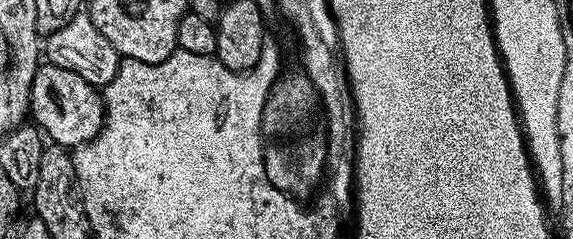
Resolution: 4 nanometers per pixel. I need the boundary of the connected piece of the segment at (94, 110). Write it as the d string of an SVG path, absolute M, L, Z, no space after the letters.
M41 63L30 90L31 119L51 143L75 150L95 140L104 128L104 98L97 85L86 82L74 70L62 70L57 64Z

